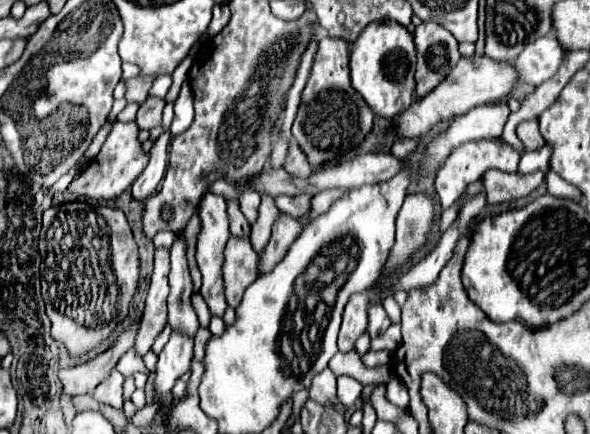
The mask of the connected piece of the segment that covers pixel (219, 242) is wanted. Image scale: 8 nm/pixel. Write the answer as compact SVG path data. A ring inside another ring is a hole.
M205 194L199 202L199 220L201 220L201 230L197 234L197 252L195 260L201 270L202 285L199 294L207 302L210 313L213 316L223 317L227 308L224 295L224 282L222 278L222 265L224 260L224 249L231 236L229 232L229 214L227 214L227 200L221 194Z

